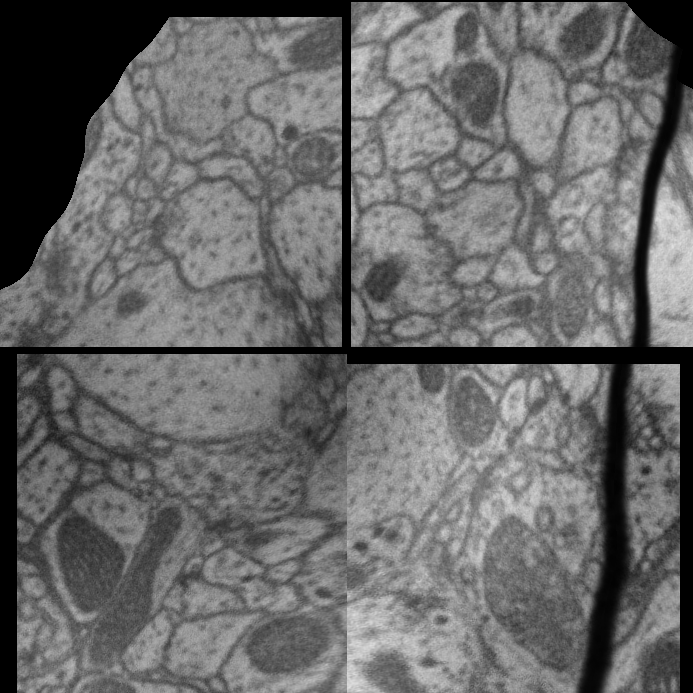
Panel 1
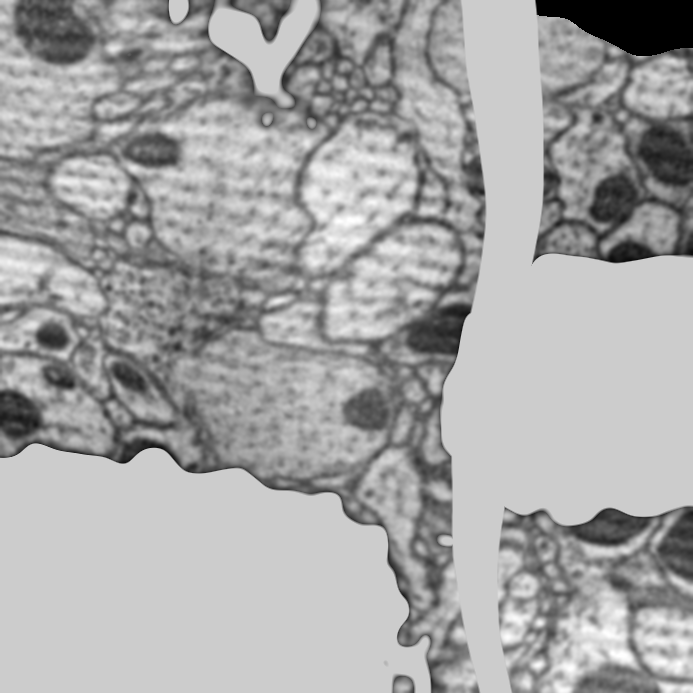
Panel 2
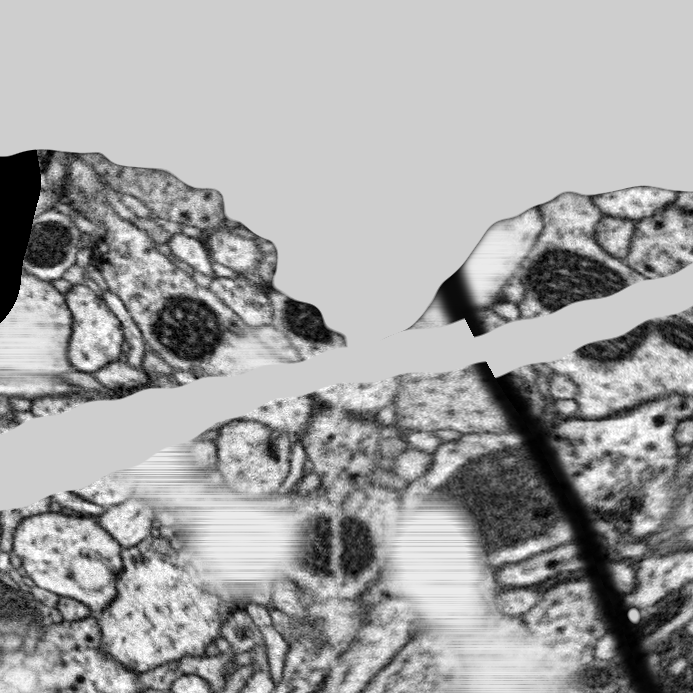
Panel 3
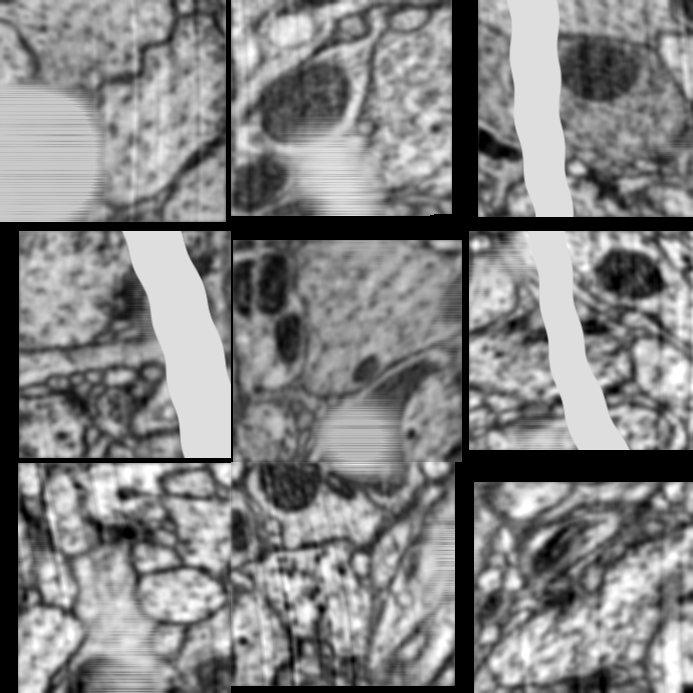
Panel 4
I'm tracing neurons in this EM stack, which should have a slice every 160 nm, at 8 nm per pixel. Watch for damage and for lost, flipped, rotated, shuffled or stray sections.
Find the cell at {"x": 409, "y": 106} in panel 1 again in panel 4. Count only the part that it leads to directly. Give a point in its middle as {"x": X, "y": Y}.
{"x": 181, "y": 597}

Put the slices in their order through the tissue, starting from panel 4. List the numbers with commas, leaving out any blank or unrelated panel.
4, 3, 2, 1

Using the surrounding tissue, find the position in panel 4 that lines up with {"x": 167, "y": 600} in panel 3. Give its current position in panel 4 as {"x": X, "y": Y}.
{"x": 33, "y": 298}

